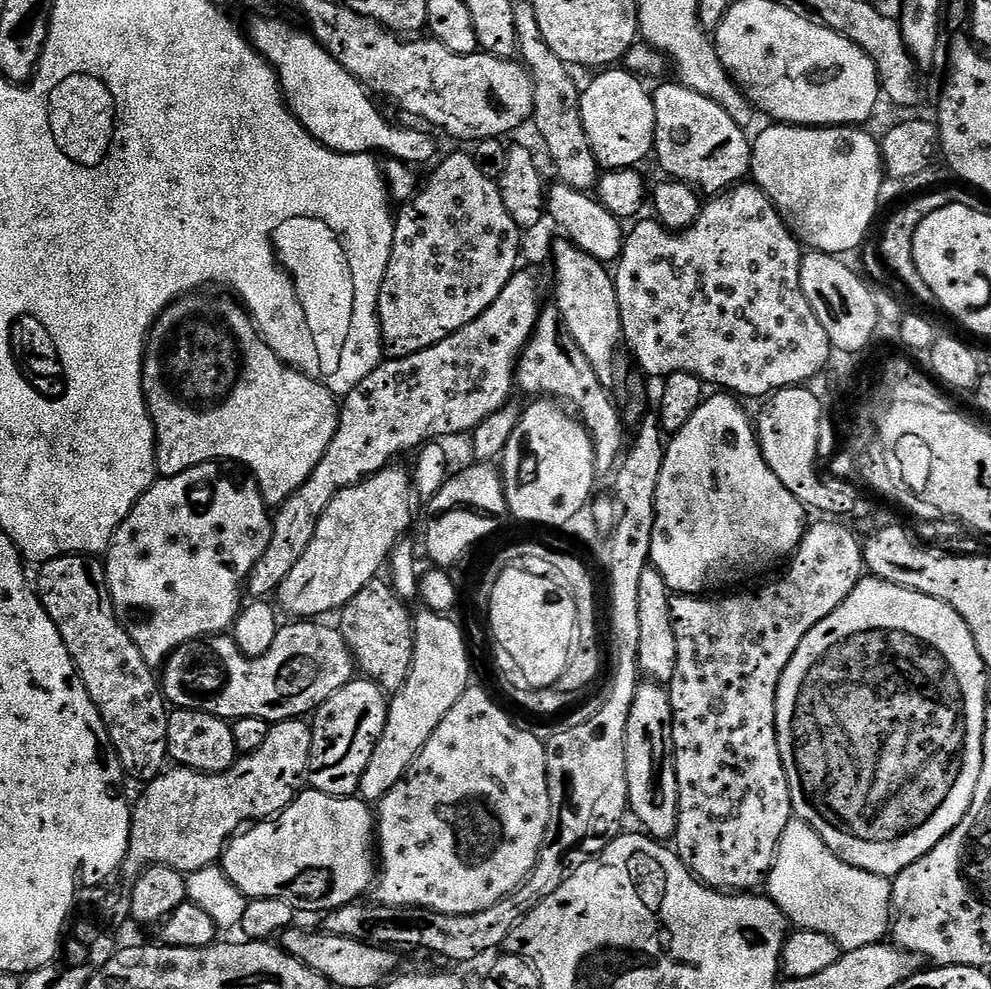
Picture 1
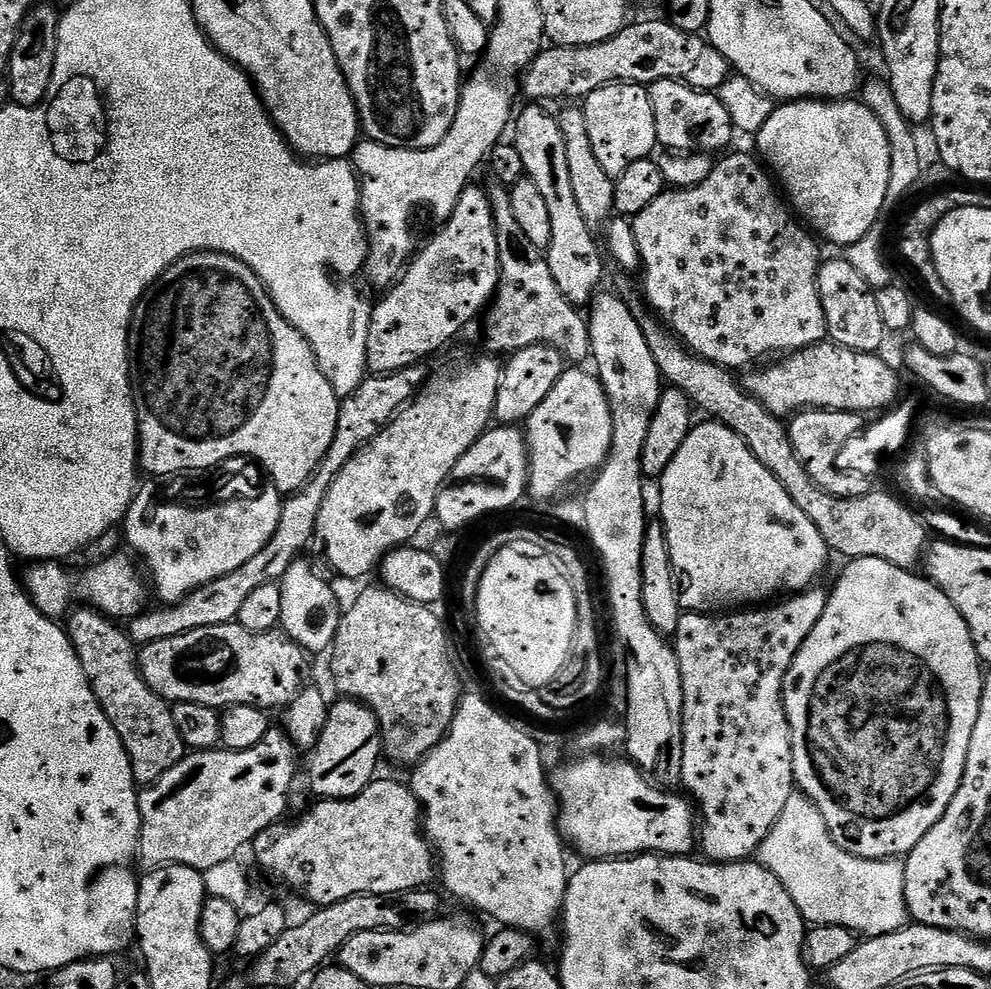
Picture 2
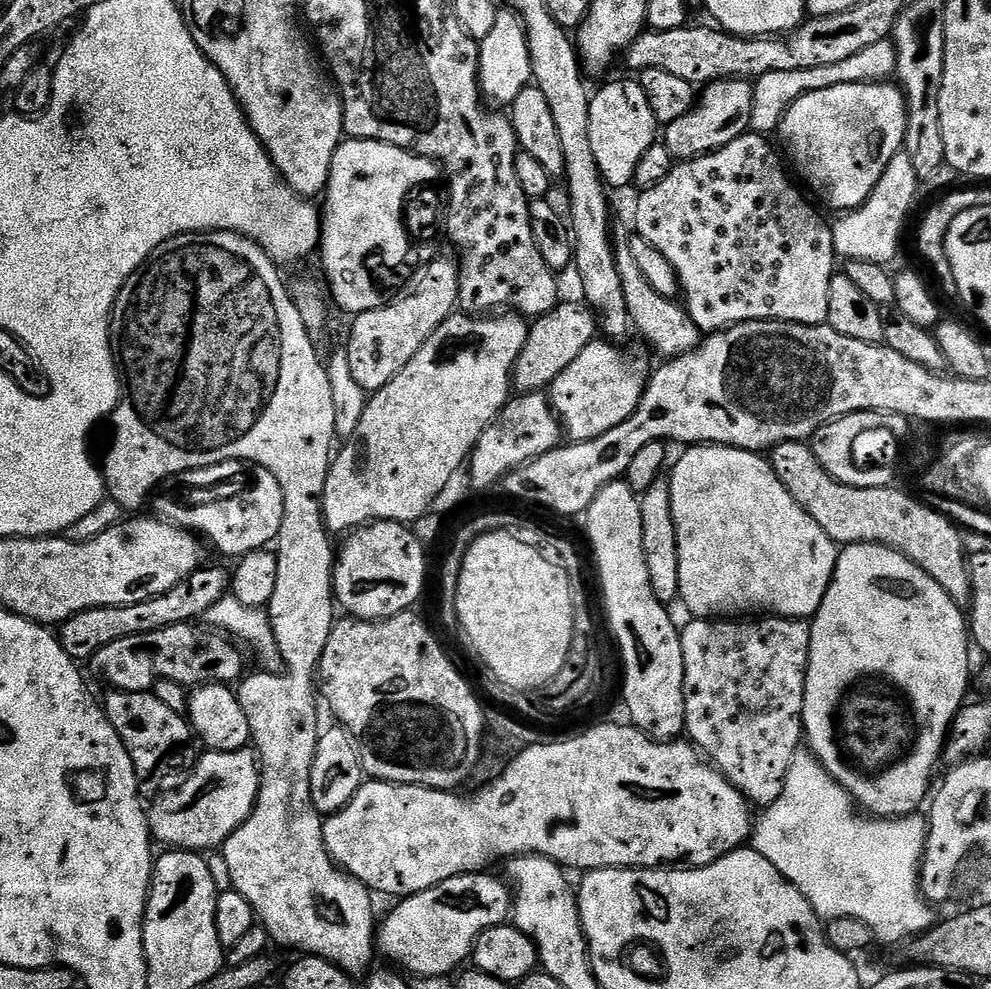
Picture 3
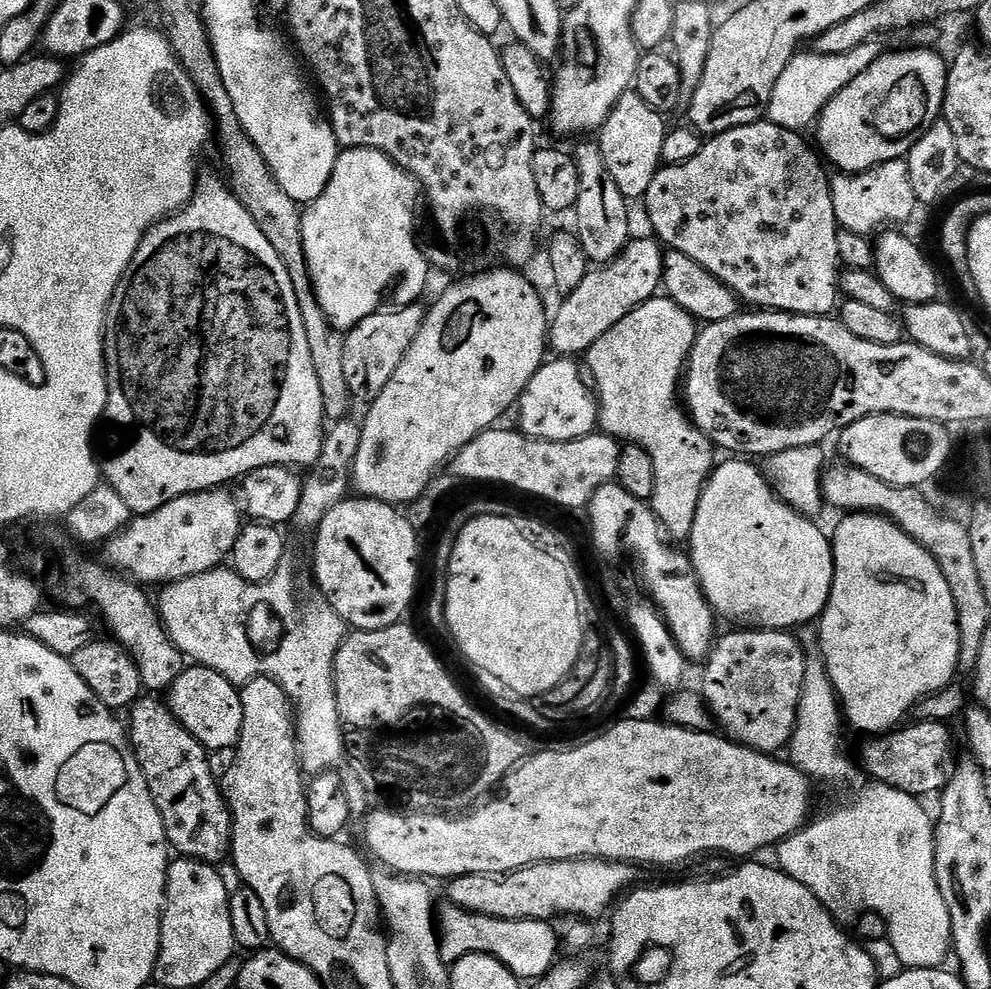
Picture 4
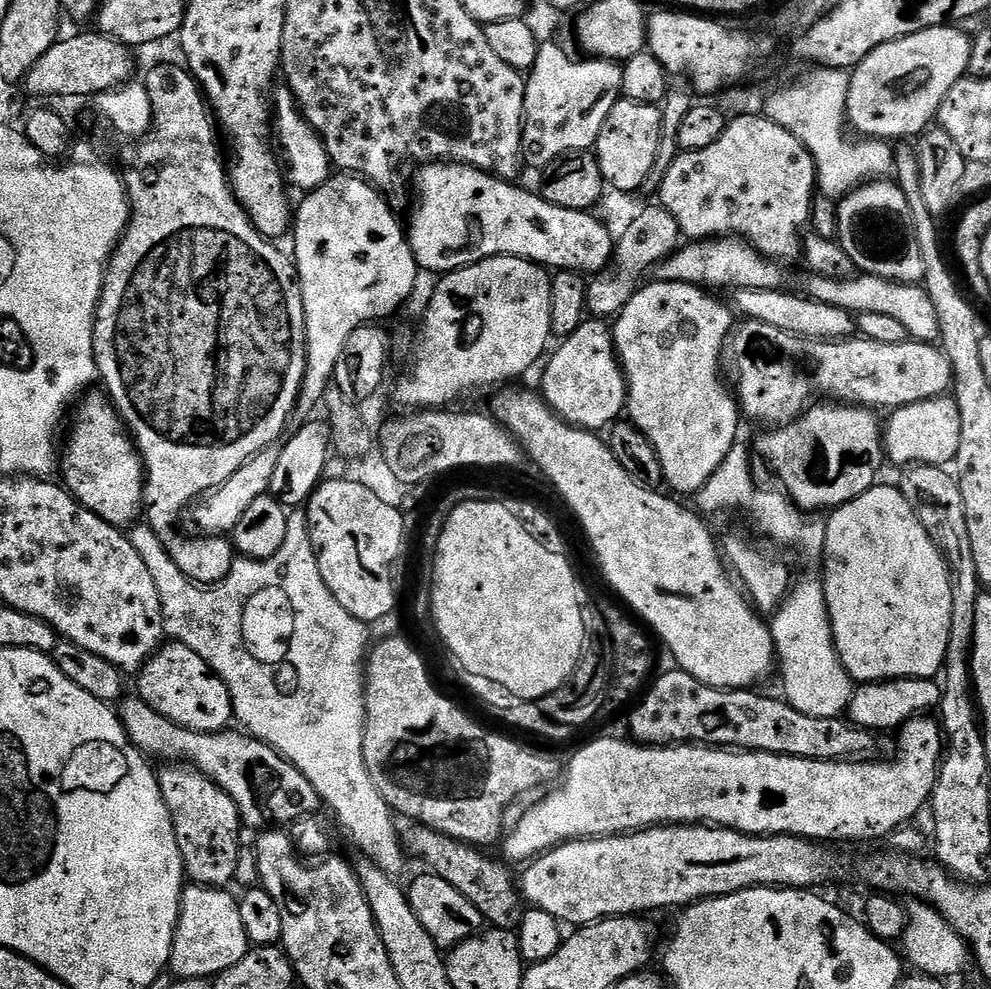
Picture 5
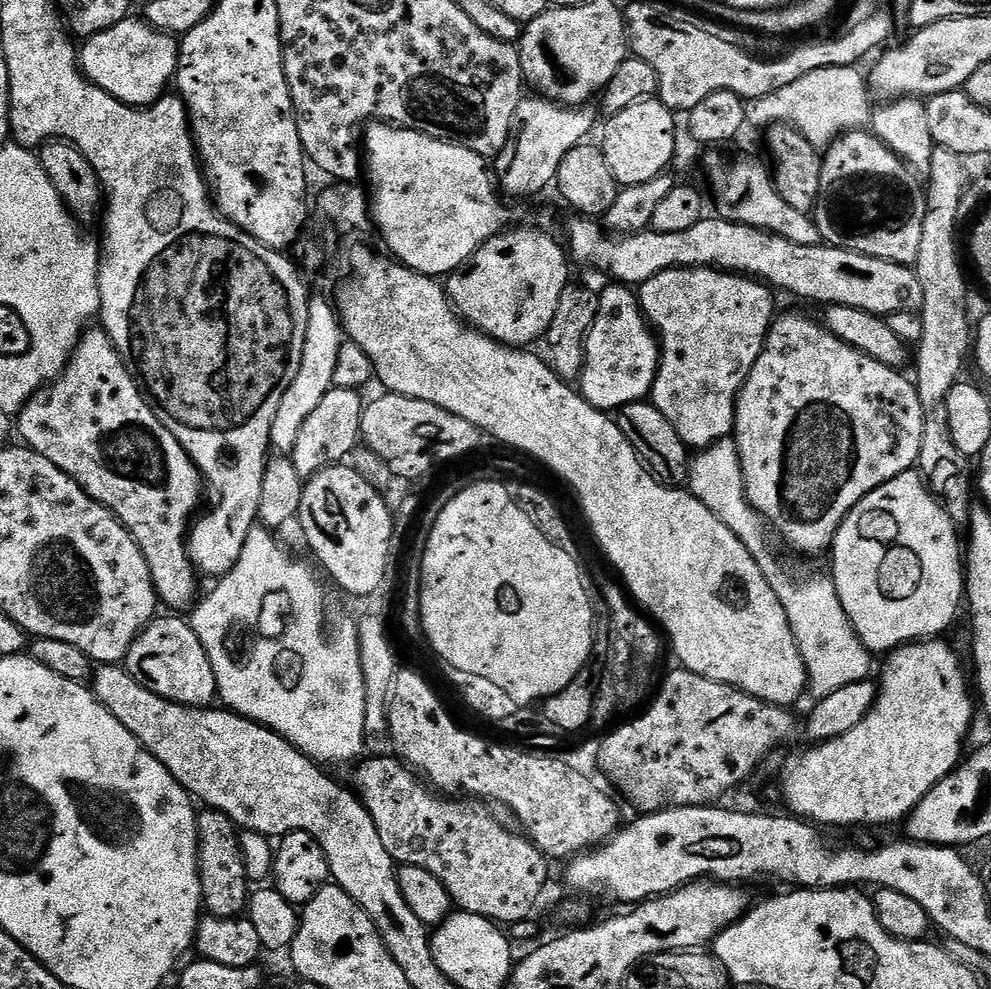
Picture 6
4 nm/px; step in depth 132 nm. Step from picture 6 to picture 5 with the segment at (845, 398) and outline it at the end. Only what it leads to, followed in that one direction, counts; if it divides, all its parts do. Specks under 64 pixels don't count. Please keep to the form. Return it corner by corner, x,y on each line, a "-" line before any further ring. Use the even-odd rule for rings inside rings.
817,402
807,408
793,424
765,431
760,440
760,452
772,463
779,487
788,493
792,502
813,514
823,513
823,508
835,510
840,505
858,498
877,483
876,475
886,464
882,420
871,408
849,406
843,402

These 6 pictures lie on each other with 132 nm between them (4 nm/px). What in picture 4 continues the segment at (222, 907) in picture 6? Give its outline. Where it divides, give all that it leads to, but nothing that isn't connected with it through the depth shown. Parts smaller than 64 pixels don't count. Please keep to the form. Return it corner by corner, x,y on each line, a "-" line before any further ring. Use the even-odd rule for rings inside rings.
141,698
132,705
127,716
132,752
140,763
154,806
158,806
158,814
162,814
169,849
186,860
219,865
232,846
232,810
224,798
217,773
216,776
212,773
208,749
174,718
163,699

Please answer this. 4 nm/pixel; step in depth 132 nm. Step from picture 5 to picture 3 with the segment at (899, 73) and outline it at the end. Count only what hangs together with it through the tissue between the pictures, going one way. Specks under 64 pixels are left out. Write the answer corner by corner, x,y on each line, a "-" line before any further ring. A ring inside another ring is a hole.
892,82
830,86
794,101
787,108
778,132
792,147
792,156
804,171
805,178
812,180
813,186
826,199
833,200
840,210
851,210
866,203
886,166
890,166
890,162
902,151
904,135
908,132
908,102
903,91

